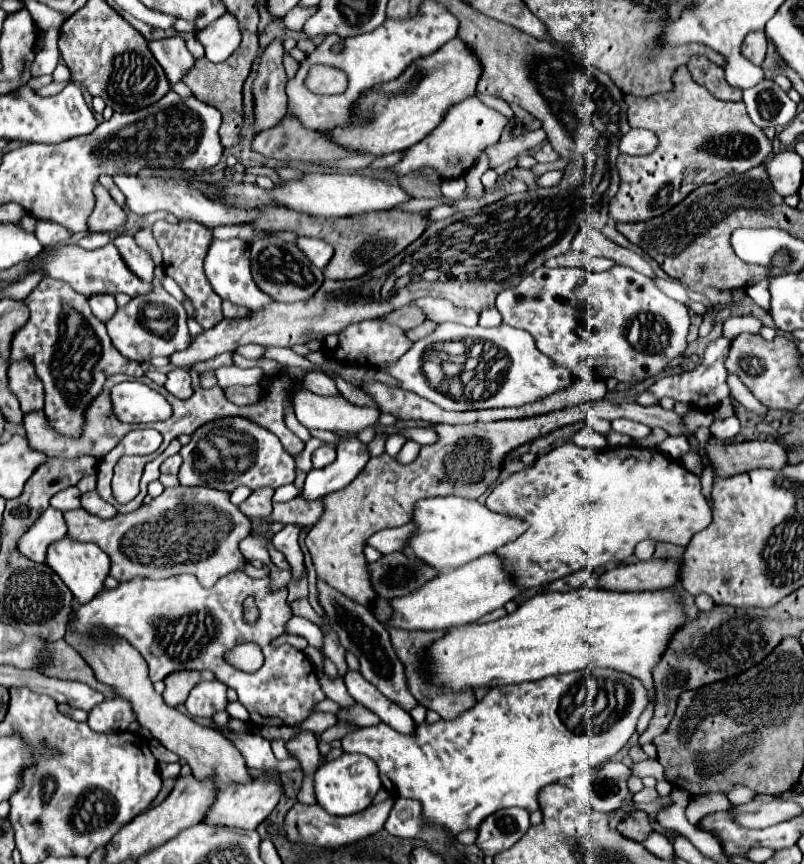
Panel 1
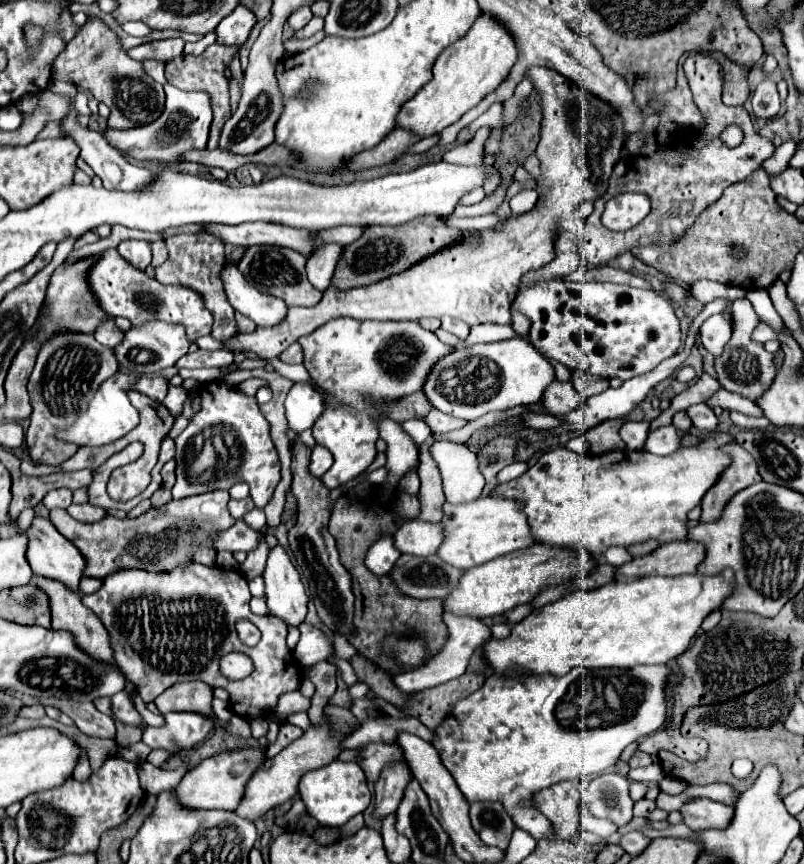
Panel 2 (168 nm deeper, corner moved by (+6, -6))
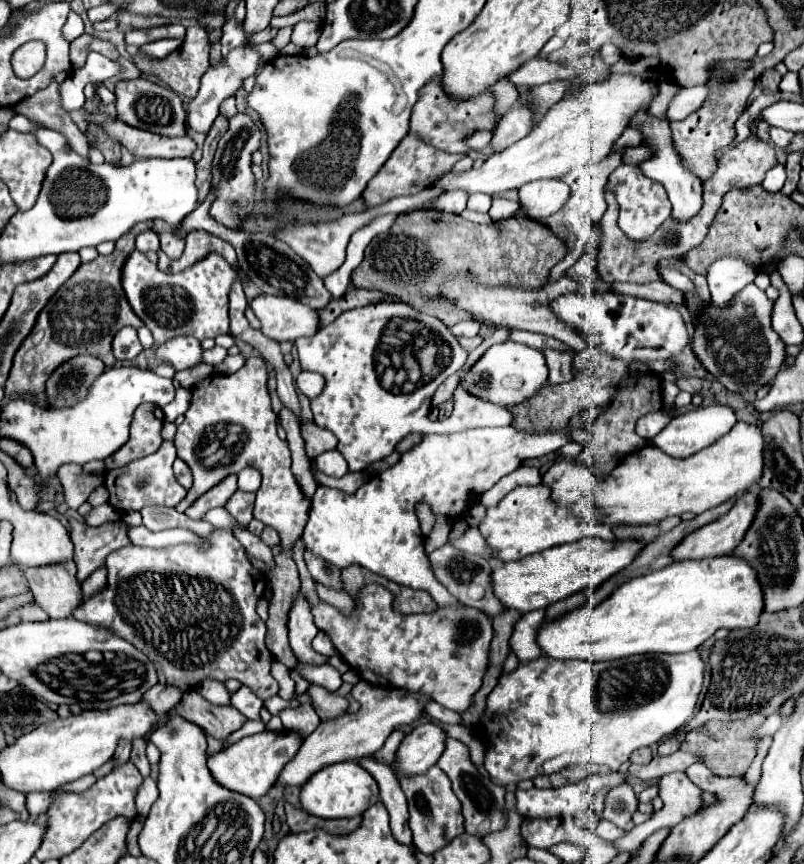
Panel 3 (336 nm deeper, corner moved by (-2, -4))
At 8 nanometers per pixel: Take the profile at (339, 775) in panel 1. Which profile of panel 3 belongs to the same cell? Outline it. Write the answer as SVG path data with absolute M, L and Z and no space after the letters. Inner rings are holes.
M341 761L317 771L309 781L301 787L299 793L301 807L309 815L323 817L323 819L341 819L341 817L355 817L363 815L373 803L379 801L379 789L373 777L355 761Z

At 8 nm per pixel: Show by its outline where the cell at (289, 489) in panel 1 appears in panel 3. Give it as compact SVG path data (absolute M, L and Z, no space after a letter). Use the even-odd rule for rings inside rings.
M223 507L207 511L201 519L207 521L207 523L211 523L213 527L221 527L221 529L233 529L233 527L237 527L237 523L233 521L233 517Z

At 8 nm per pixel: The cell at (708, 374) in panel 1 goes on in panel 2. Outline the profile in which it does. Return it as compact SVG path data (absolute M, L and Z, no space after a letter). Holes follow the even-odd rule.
M711 315L701 325L701 341L705 347L709 347L711 355L719 357L729 339L731 339L731 325L723 319L723 315Z

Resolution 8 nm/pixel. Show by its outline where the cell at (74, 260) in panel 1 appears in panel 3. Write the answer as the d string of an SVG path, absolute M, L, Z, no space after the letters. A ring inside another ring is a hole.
M133 251L123 269L123 289L127 299L153 333L155 343L165 343L179 335L193 335L203 341L207 337L229 333L229 293L237 279L245 281L245 273L237 271L215 251L179 273L163 273L145 253Z

